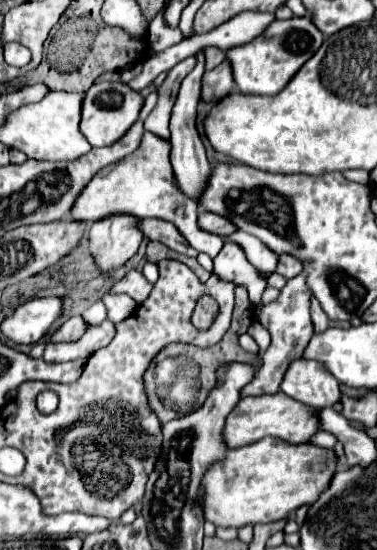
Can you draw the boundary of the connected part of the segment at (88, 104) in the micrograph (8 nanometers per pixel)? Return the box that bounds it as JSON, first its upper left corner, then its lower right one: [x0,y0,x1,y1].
[81,82,143,148]

